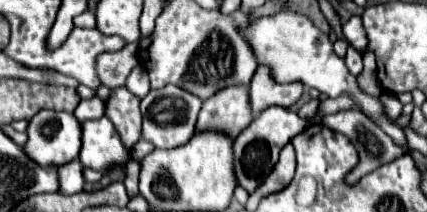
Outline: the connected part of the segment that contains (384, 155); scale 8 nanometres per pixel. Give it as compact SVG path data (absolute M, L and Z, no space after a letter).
M341 111L327 115L325 125L329 125L331 131L345 135L359 153L359 163L345 177L347 185L357 183L363 175L405 153L403 149L397 149L397 145L389 141L389 135L383 133L383 129L361 111Z

